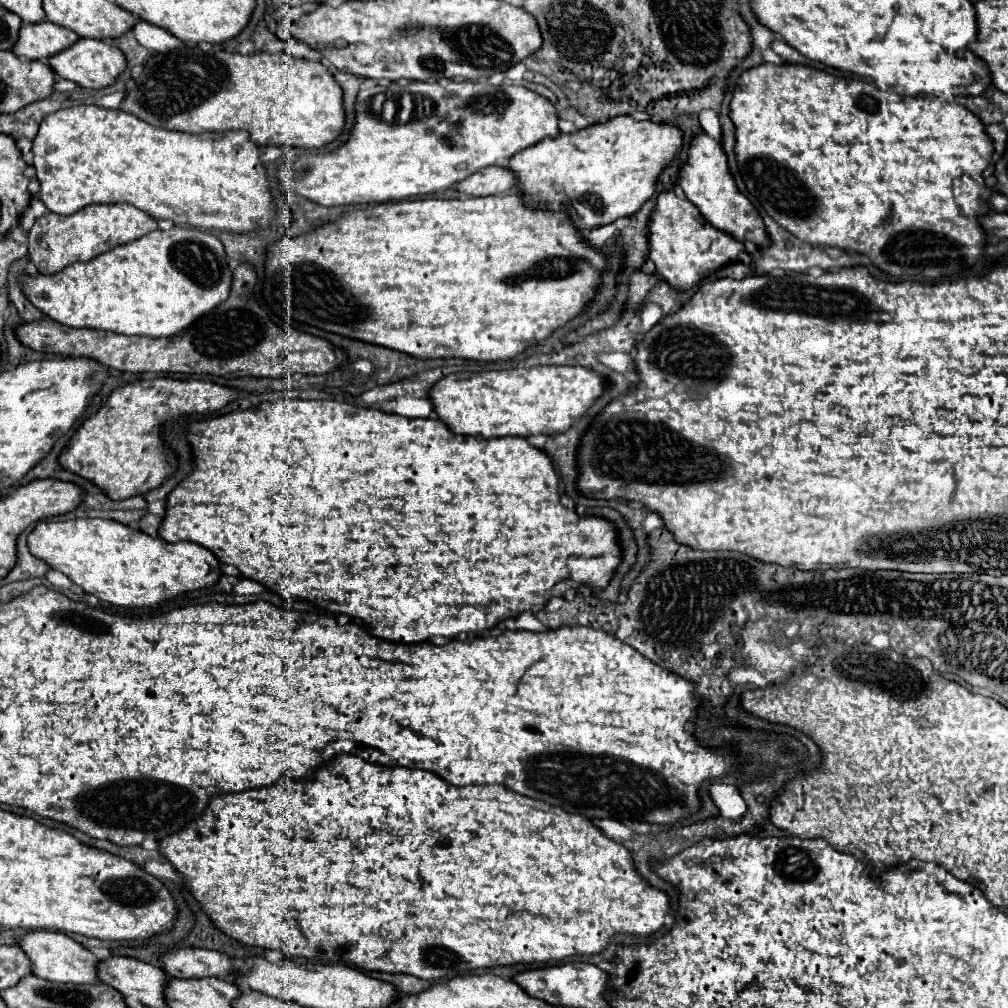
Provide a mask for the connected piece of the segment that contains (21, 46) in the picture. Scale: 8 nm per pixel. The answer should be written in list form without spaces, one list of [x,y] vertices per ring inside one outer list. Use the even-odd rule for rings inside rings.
[[[34,23],[34,25],[22,25],[20,29],[20,41],[16,43],[14,53],[18,57],[30,59],[30,61],[46,61],[52,55],[72,47],[80,37],[56,23]]]

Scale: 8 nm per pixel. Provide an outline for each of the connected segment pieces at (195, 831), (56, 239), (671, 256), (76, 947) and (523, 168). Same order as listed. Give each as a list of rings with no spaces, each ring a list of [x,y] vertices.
[[[342,755],[322,765],[314,781],[292,781],[290,777],[280,783],[242,793],[216,795],[206,813],[192,821],[182,833],[160,841],[160,853],[174,865],[178,873],[188,879],[192,895],[200,901],[202,909],[210,915],[212,923],[228,937],[244,945],[278,949],[288,957],[306,957],[322,963],[344,963],[360,971],[386,971],[410,973],[426,981],[444,977],[458,977],[466,971],[516,965],[516,963],[548,963],[562,961],[570,955],[596,955],[602,953],[618,933],[636,937],[650,937],[664,929],[670,913],[670,897],[640,877],[630,851],[608,839],[588,817],[568,813],[554,805],[518,795],[502,785],[470,785],[456,787],[442,777],[422,769],[382,769],[354,755]]]
[[[120,203],[120,205],[88,205],[72,215],[56,215],[48,213],[46,217],[36,219],[34,227],[28,233],[28,257],[34,261],[38,273],[52,275],[64,271],[68,265],[78,261],[92,261],[94,257],[124,245],[128,241],[136,241],[150,231],[156,231],[158,225],[150,215],[144,215],[140,209]]]
[[[662,191],[658,195],[658,203],[648,229],[650,259],[654,261],[658,273],[664,275],[666,283],[670,283],[670,287],[676,291],[690,291],[704,279],[704,275],[736,263],[746,251],[740,241],[704,221],[700,211],[688,199],[680,199],[674,191]]]
[[[32,931],[18,941],[18,947],[22,947],[24,953],[28,953],[36,977],[42,977],[42,979],[54,981],[54,983],[76,983],[76,985],[100,983],[100,979],[98,979],[100,959],[92,951],[88,951],[82,943],[74,941],[72,937],[68,937],[64,933]]]
[[[616,117],[588,125],[576,133],[560,133],[556,141],[542,141],[524,149],[516,159],[510,161],[512,169],[520,173],[520,193],[526,205],[532,209],[560,209],[560,205],[570,213],[578,229],[594,229],[636,213],[654,193],[662,171],[680,155],[684,133],[668,123],[658,121],[636,121],[632,117]]]

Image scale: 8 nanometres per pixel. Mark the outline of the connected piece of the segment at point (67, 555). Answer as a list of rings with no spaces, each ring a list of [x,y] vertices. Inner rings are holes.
[[[112,519],[40,521],[36,529],[28,535],[28,547],[32,555],[46,561],[56,571],[62,571],[64,575],[68,575],[86,593],[92,593],[100,601],[106,601],[116,607],[152,607],[168,599],[174,599],[180,593],[212,587],[222,577],[220,559],[212,555],[212,551],[208,551],[206,547],[190,541],[180,541],[172,545],[160,537],[150,537],[140,529],[132,529]]]

